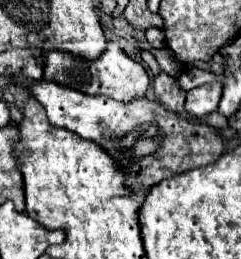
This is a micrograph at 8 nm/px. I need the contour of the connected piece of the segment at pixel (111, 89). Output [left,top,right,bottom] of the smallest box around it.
[44,42,148,100]

